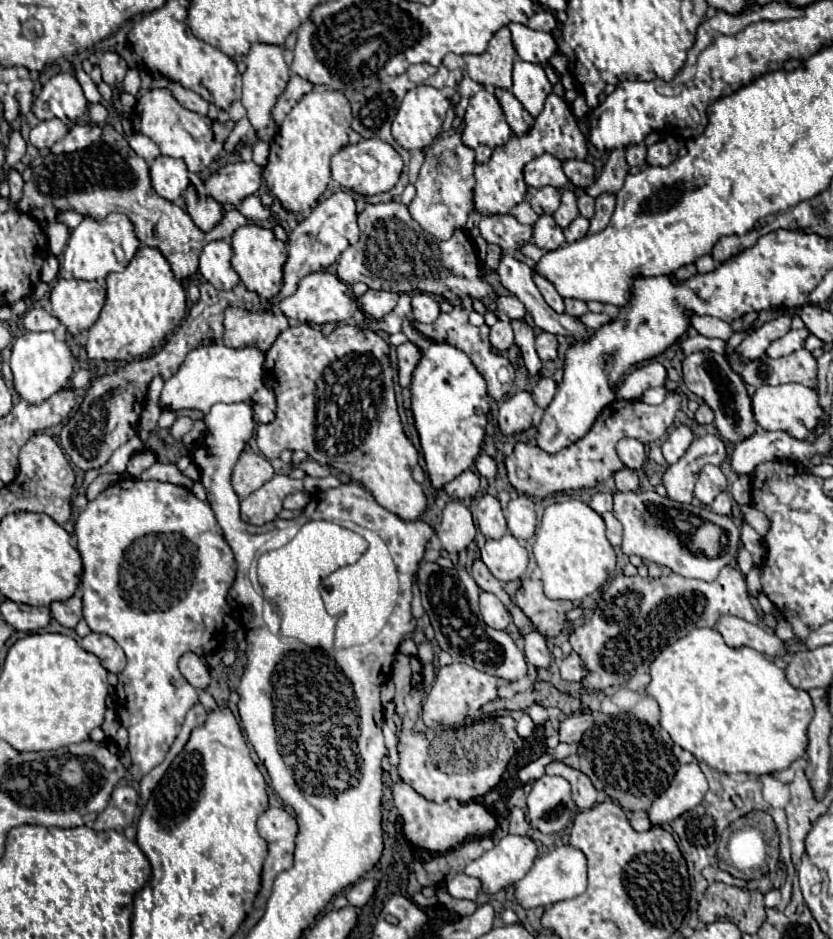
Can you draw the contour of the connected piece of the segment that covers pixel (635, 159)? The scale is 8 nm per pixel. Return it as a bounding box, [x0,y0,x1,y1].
[625,146,647,168]

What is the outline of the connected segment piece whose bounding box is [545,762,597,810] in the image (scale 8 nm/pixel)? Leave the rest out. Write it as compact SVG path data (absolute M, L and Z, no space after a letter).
M553 762L545 768L547 774L555 774L555 776L563 776L571 788L573 788L573 800L575 804L581 808L581 810L589 810L595 806L597 802L597 790L595 786L591 784L591 780L579 772L579 770L573 770L569 766L565 766L563 762Z

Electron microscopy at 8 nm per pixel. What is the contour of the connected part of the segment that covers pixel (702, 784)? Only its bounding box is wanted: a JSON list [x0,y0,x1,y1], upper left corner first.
[647,762,707,828]

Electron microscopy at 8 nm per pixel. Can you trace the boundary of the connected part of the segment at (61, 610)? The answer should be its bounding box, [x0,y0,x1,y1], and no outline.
[51,592,81,628]

